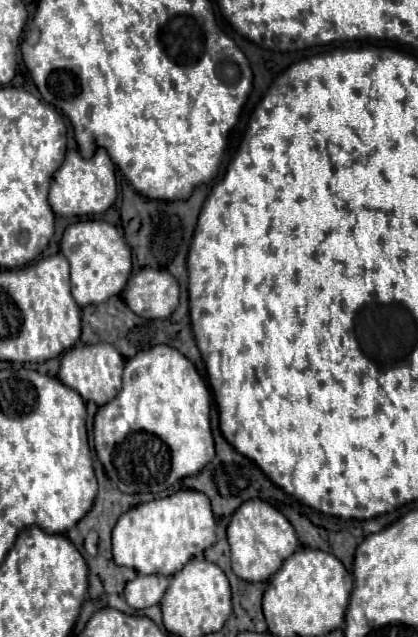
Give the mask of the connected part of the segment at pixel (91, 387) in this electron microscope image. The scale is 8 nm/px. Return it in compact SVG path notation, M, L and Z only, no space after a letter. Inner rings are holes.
M110 343L76 345L62 355L58 379L66 383L66 387L74 387L74 391L78 391L84 401L94 401L96 405L102 405L114 399L122 389L122 371L124 371L124 359Z

